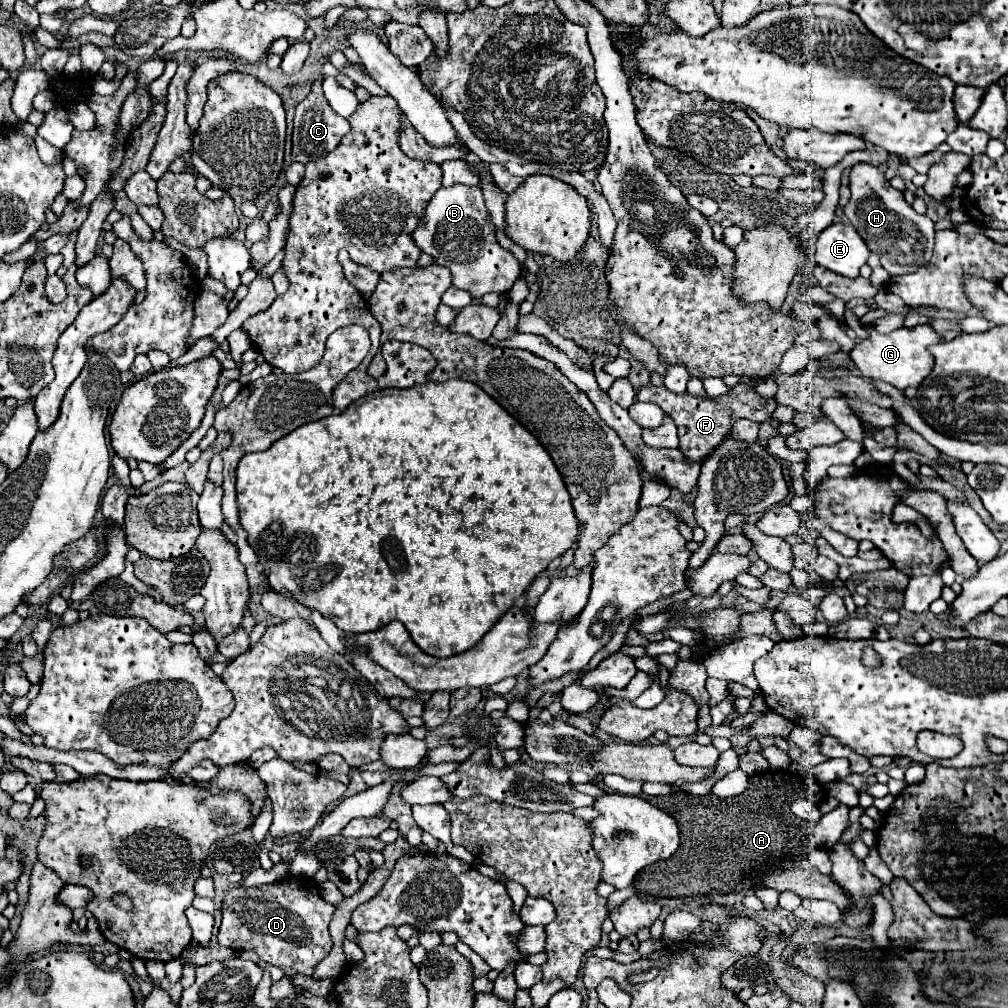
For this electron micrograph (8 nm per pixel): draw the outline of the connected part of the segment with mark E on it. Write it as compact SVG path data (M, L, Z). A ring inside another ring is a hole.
M833 222L819 234L813 262L845 278L857 278L859 268L867 262L869 248L847 222Z

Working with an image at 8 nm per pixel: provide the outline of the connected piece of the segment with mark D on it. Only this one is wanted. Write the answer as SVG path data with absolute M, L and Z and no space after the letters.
M287 876L263 886L235 886L223 898L223 920L217 942L231 950L253 950L267 964L279 966L287 978L295 972L313 976L315 966L329 954L329 922L335 912L319 894L313 878Z

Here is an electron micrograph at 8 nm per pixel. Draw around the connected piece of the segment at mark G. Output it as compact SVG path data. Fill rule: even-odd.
M929 324L915 328L897 328L891 334L877 334L875 330L869 330L869 334L871 336L855 344L855 348L849 354L855 366L861 370L863 378L881 380L899 390L905 390L917 388L929 376L933 368L933 356L929 352L929 346L941 342L941 336Z

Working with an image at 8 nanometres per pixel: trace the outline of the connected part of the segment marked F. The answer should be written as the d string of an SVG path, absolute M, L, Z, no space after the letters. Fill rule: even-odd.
M741 376L741 382L733 386L725 396L713 396L707 400L699 400L699 396L691 396L689 392L675 394L675 392L669 392L665 386L655 386L651 382L639 390L637 398L641 402L653 402L661 406L661 410L677 422L679 450L691 462L703 462L713 452L713 448L717 448L719 442L723 442L723 438L731 432L731 426L735 420L747 418L751 422L761 424L769 420L773 410L777 408L777 402L773 398L763 398L755 392L755 378L751 376Z

